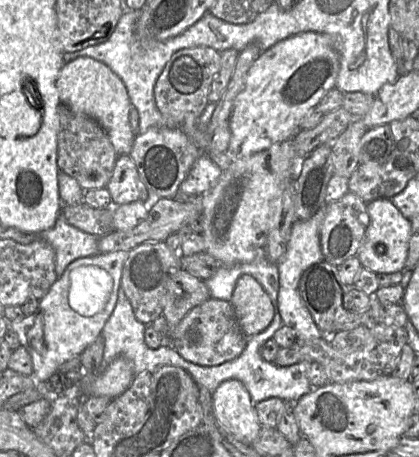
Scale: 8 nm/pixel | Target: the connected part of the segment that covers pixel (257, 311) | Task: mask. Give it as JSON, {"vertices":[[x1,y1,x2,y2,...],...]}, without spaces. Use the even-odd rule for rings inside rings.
{"vertices":[[243,274,237,279,230,303,247,338,264,331,273,319,274,310,268,294,250,275]]}

